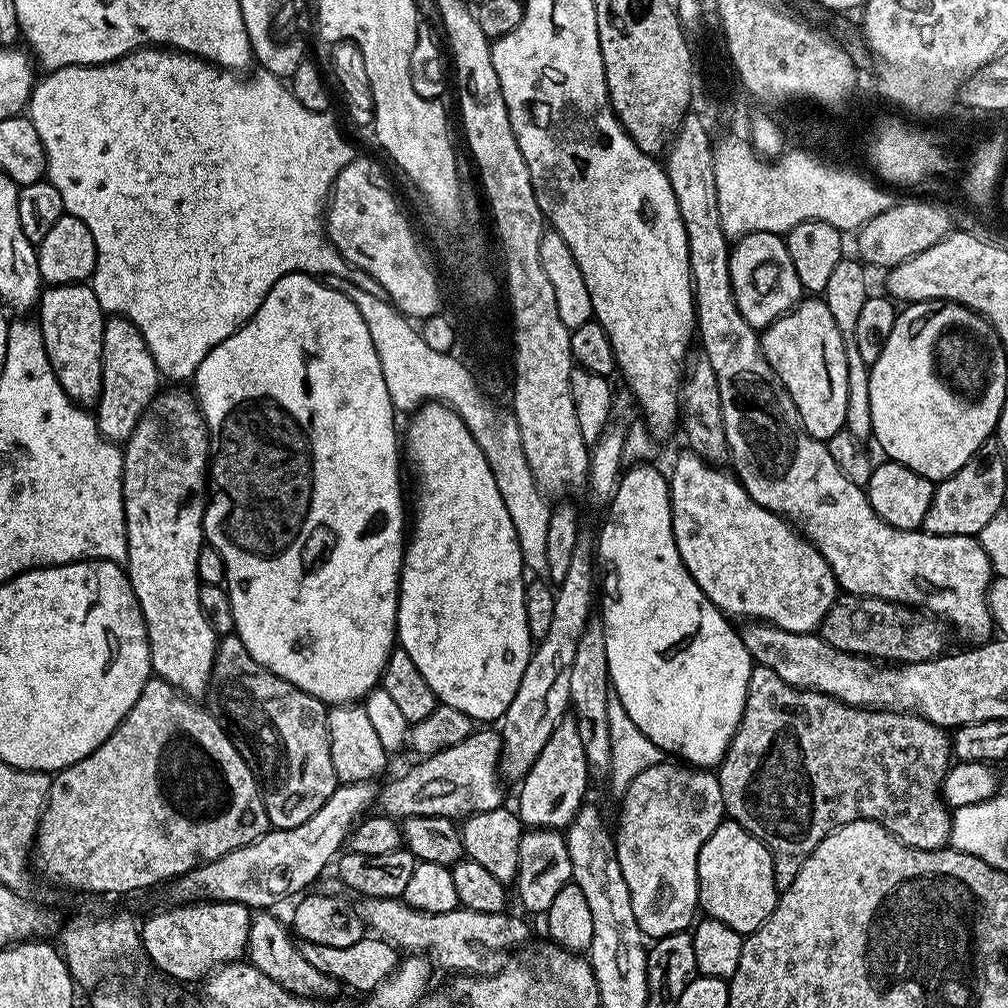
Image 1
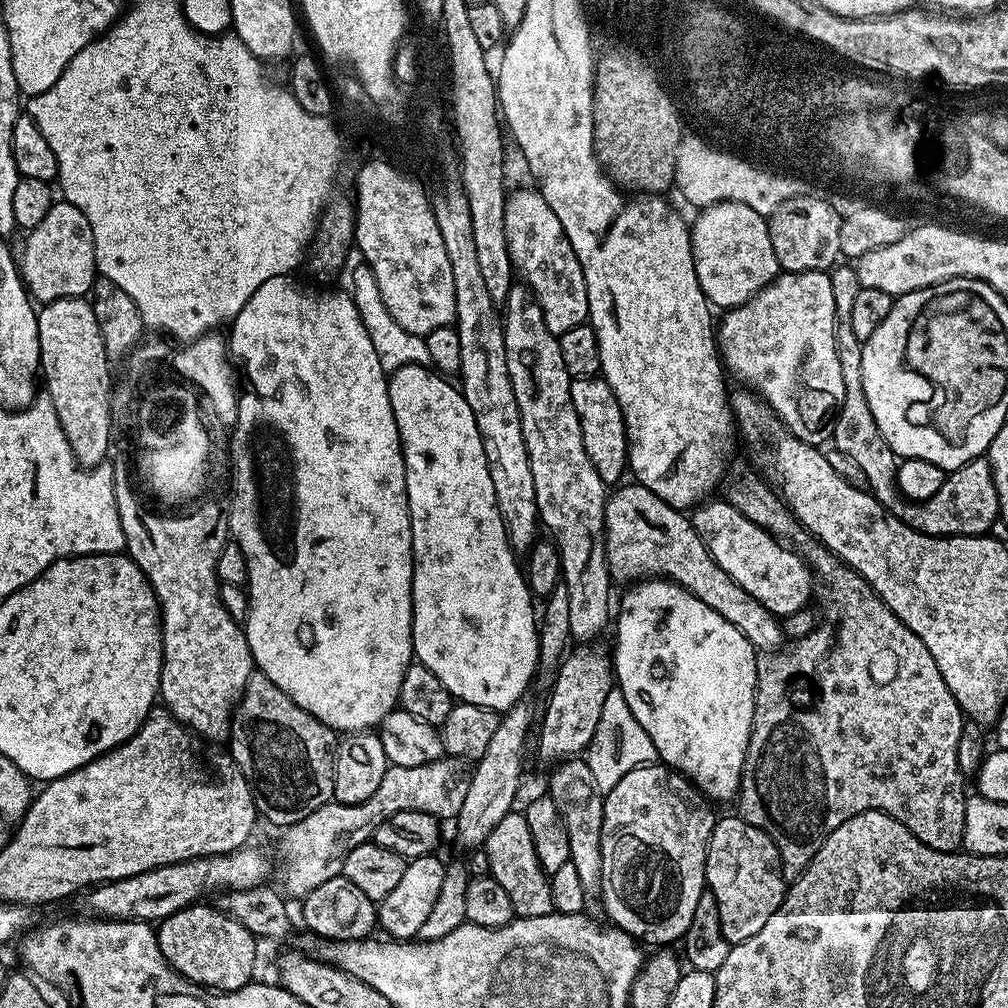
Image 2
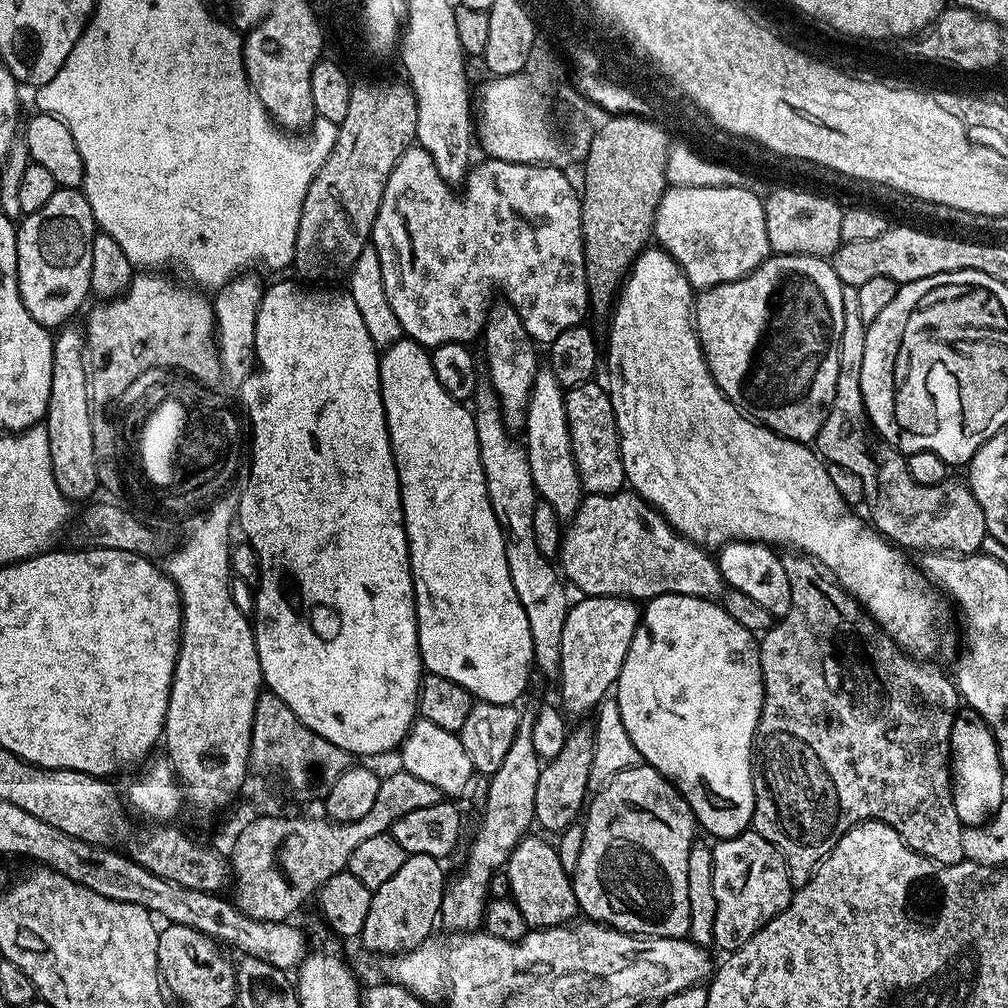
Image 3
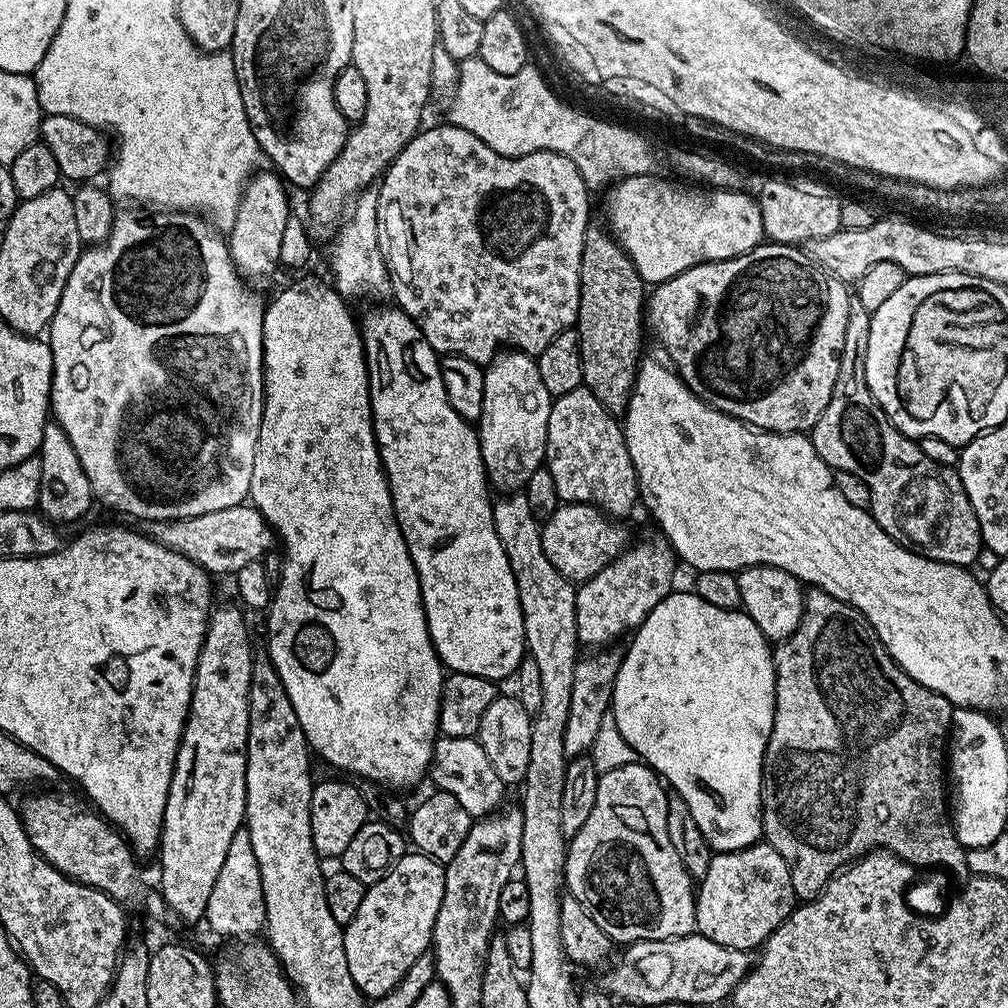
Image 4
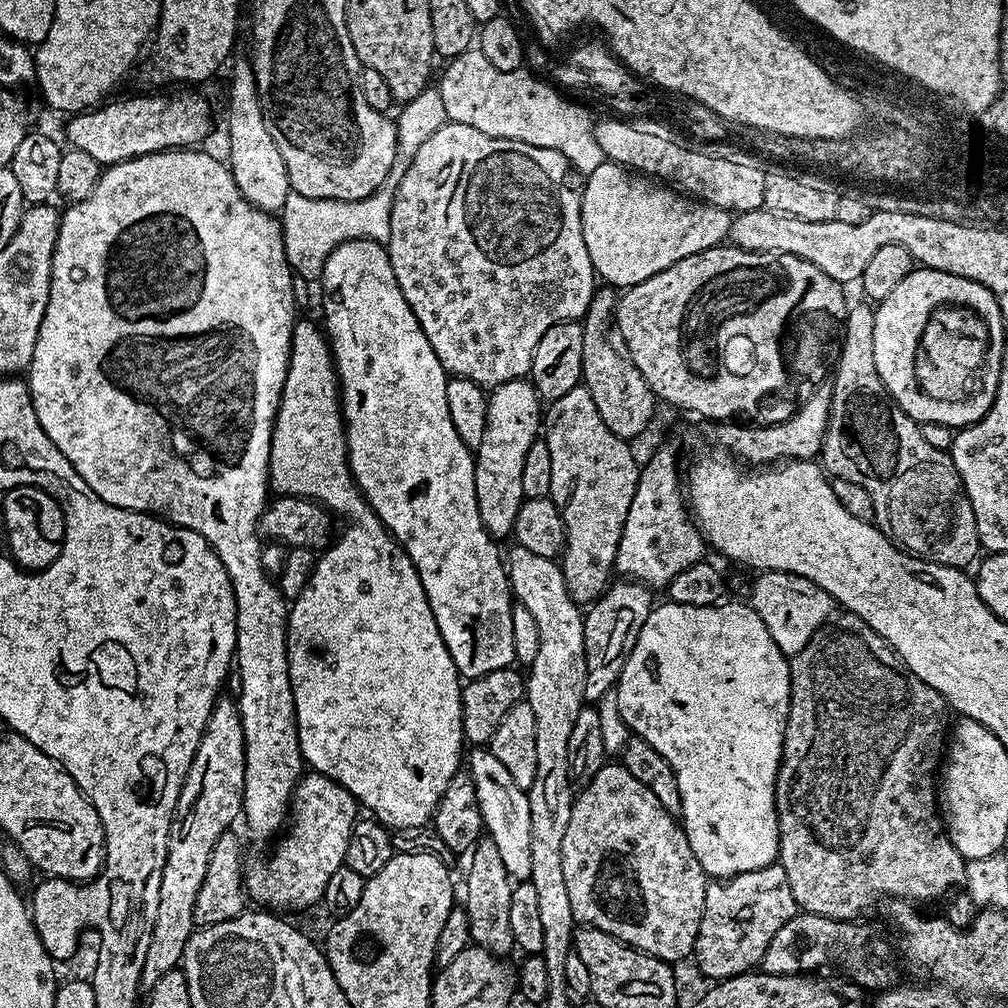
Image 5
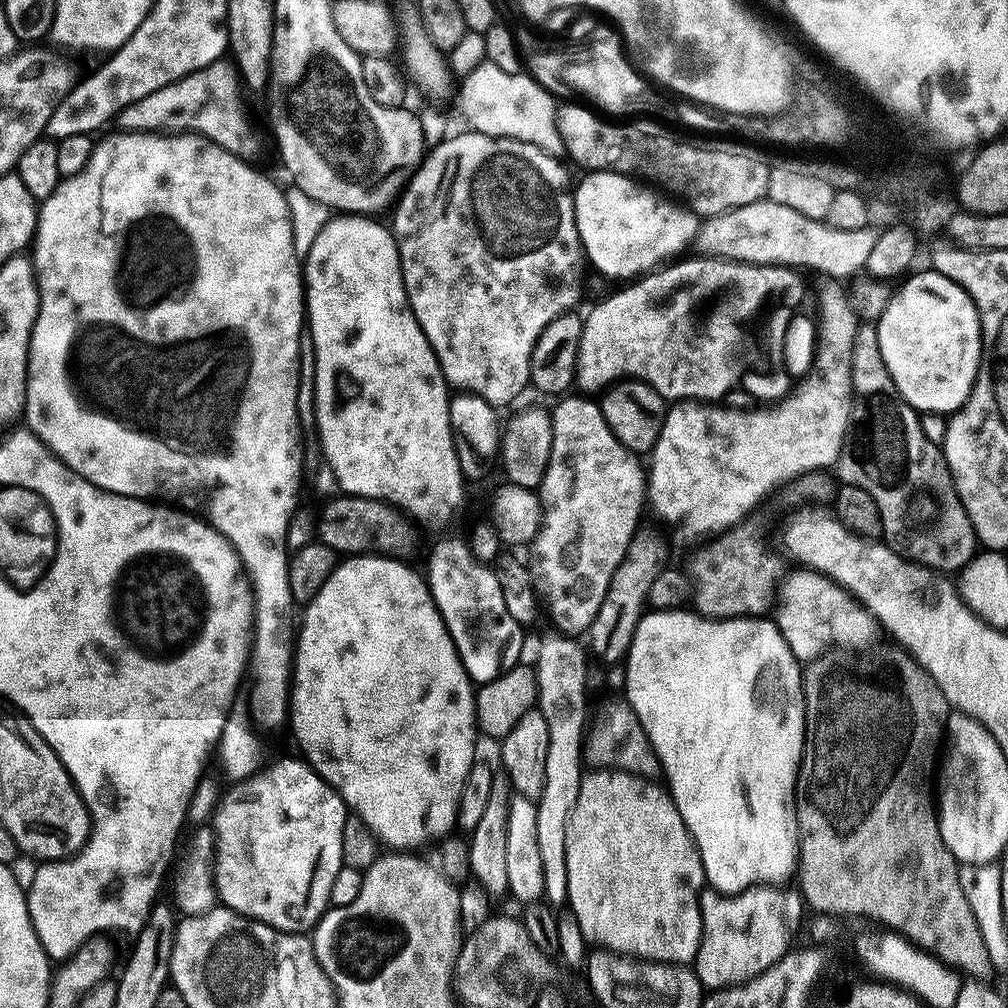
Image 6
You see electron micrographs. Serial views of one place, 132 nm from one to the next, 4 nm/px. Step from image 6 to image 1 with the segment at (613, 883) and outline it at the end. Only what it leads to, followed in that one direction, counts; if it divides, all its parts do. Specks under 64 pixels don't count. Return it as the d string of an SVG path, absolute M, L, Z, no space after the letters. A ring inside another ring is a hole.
M661 762L650 766L650 770L642 770L642 774L638 774L634 782L630 782L619 801L620 821L616 824L616 832L614 830L616 857L622 878L626 880L630 906L634 908L634 918L638 918L638 926L648 938L683 932L693 923L700 902L698 854L706 838L714 834L714 830L726 816L720 778L715 771L685 766L680 762L672 763L676 764Z

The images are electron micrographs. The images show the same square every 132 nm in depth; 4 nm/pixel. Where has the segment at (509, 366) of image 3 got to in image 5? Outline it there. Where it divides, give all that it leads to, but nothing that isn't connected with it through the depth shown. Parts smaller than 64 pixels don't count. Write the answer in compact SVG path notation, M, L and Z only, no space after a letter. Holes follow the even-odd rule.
M527 379L511 380L502 383L491 391L488 399L487 424L482 442L475 455L475 497L478 498L479 517L491 537L502 540L515 529L518 510L525 499L522 490L522 467L526 453L538 438L538 424L542 422L542 404L531 381Z

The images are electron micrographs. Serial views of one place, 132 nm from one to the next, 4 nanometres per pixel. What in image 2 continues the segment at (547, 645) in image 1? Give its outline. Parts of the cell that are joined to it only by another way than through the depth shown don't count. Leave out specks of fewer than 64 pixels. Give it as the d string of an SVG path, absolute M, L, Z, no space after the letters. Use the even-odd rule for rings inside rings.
M518 703L501 715L498 730L494 730L494 738L490 738L490 746L486 746L486 754L482 754L471 769L466 799L454 821L457 838L468 848L479 849L490 838L490 830L494 830L494 826L498 826L498 822L502 822L502 818L506 818L506 814L513 811L515 804L512 803L516 800L516 791L520 788L520 774L524 770L524 739L527 738L528 727L532 724L532 712L526 704Z

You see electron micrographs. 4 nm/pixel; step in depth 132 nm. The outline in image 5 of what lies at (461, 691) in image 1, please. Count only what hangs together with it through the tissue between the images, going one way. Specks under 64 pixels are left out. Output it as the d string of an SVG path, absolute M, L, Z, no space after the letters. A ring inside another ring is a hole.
M348 240L345 244L337 246L330 255L326 258L324 263L324 274L322 277L322 285L324 284L324 320L328 323L326 327L326 339L332 349L332 363L336 365L336 378L340 381L340 407L342 409L342 415L344 417L344 434L348 441L348 467L352 469L352 477L356 479L356 484L360 487L360 492L363 494L364 499L368 501L368 505L372 507L373 512L380 517L385 528L392 533L393 537L398 541L401 548L408 553L409 558L412 560L412 564L416 568L418 578L422 582L424 587L424 593L426 598L430 602L430 610L434 614L434 618L438 622L438 630L442 634L442 638L446 642L446 646L450 650L450 654L454 658L456 668L460 671L461 677L475 678L477 676L485 676L490 674L494 670L502 670L509 667L515 661L516 655L514 654L514 626L512 625L512 606L514 603L514 597L510 591L510 585L508 583L508 574L506 571L505 561L500 560L500 552L496 549L497 541L490 538L487 530L483 526L482 518L479 517L478 510L478 498L475 497L475 466L473 449L467 448L462 442L462 438L458 438L458 430L454 430L454 422L450 422L450 406L446 402L446 386L448 385L450 376L449 373L444 371L442 362L438 358L438 354L434 354L434 346L430 346L430 338L426 338L426 334L422 330L422 326L418 322L418 318L414 314L414 310L410 310L410 306L406 302L406 298L402 294L402 290L398 286L398 278L394 278L394 266L390 266L390 258L388 257L388 249L383 243L375 240Z

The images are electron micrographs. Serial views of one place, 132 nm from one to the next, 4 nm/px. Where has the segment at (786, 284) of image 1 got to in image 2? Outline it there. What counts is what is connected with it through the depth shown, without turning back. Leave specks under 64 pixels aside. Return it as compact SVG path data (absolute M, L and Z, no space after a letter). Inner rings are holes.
M727 200L711 204L697 216L690 224L694 270L709 305L720 310L742 306L780 275L782 269L770 243L768 221L758 210Z

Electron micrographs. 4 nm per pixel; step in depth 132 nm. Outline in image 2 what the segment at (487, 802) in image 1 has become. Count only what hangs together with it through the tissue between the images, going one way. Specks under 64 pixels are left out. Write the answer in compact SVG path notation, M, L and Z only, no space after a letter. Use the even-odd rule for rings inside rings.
M445 755L439 760L423 764L422 766L398 766L391 765L382 774L382 783L378 790L366 798L361 804L324 804L314 814L306 814L296 824L289 824L283 829L284 837L280 840L280 872L284 875L283 891L291 898L303 899L311 892L322 886L322 882L330 882L330 878L341 875L344 871L346 854L354 850L354 846L366 844L372 840L372 831L390 814L398 814L398 810L422 810L422 814L435 816L441 822L455 821L458 810L462 810L462 802L466 799L468 789L468 777L470 768L465 761L450 755Z

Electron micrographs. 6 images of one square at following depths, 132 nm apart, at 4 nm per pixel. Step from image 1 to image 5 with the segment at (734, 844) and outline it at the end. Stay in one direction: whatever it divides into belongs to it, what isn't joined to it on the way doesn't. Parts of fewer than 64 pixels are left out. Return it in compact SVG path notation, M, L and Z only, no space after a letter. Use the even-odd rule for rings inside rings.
M778 862L709 883L704 890L704 911L694 949L694 961L701 974L719 982L753 971L763 961L770 938L797 911L786 870Z

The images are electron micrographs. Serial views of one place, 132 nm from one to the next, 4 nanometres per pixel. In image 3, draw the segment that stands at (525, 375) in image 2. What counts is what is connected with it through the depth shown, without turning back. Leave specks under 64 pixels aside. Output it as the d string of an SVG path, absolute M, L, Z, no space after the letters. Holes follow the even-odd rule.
M550 370L538 371L529 394L528 412L525 414L522 432L528 438L526 451L530 462L530 474L534 474L537 497L550 506L554 506L561 521L567 522L578 510L582 499L582 489L572 453L570 430L566 422L564 394L565 389L560 387L558 378L554 378Z

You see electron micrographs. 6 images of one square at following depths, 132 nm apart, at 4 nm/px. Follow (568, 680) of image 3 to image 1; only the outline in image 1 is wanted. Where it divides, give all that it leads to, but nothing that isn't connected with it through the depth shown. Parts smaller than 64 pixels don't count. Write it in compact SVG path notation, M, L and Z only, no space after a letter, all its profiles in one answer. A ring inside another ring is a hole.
M565 718L550 734L546 746L542 746L542 754L530 766L530 770L519 781L520 808L518 815L521 825L528 828L555 828L567 829L574 814L581 804L585 803L588 792L588 776L590 769L586 762L586 752L582 746L582 734L576 725L575 719Z

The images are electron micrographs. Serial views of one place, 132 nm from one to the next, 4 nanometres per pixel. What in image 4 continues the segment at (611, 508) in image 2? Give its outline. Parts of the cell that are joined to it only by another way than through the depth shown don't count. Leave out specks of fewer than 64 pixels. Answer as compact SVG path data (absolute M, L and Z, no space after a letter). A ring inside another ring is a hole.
M562 502L540 525L542 550L550 558L550 566L566 579L583 582L594 578L602 566L618 558L629 547L628 532L619 519L601 512L594 504L570 504Z

